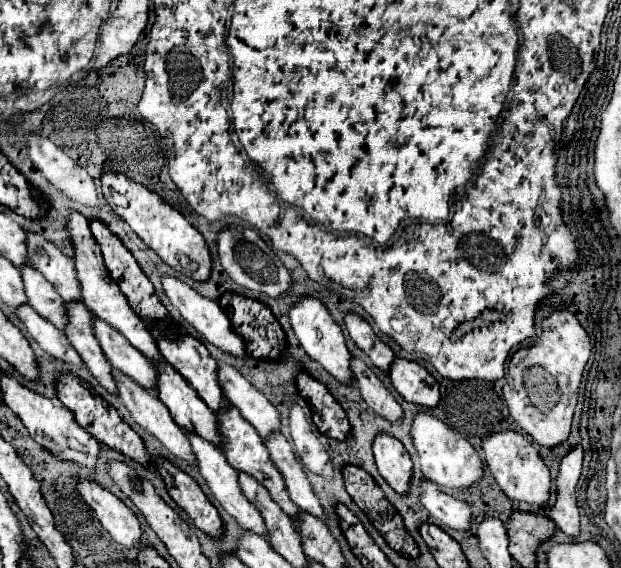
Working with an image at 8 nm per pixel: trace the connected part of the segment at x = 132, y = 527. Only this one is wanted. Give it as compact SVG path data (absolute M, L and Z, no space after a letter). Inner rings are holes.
M77 478L75 490L87 502L87 506L97 514L101 526L111 534L111 538L127 548L141 546L141 528L137 516L107 488L95 480Z

